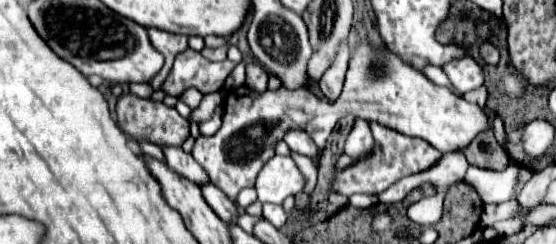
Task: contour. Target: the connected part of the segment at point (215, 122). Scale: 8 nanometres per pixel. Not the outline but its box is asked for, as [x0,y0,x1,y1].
[199,112,221,136]

